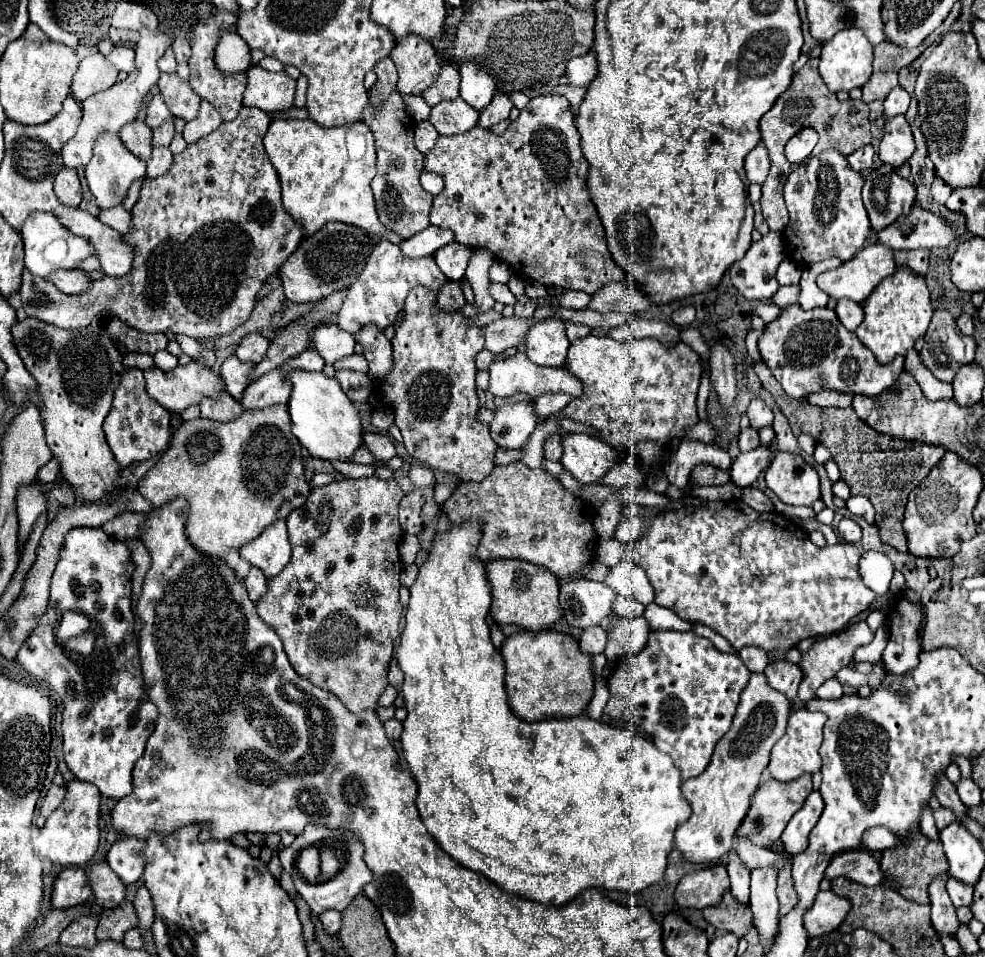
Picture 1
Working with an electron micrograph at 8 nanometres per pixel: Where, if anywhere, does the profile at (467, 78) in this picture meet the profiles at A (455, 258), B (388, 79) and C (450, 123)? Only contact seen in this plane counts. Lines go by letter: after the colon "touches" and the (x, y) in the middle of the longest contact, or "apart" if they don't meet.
A: apart
B: apart
C: touches (468, 103)

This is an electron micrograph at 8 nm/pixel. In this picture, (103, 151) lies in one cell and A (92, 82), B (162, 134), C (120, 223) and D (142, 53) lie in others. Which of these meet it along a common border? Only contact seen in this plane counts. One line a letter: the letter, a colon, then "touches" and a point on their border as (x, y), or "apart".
A: apart
B: apart
C: touches (110, 207)
D: touches (94, 144)

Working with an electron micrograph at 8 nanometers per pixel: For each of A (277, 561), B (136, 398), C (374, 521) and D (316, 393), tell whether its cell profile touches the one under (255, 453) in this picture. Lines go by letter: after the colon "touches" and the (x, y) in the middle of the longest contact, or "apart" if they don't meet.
A: touches (262, 532)
B: touches (169, 442)
C: touches (301, 505)
D: touches (291, 429)

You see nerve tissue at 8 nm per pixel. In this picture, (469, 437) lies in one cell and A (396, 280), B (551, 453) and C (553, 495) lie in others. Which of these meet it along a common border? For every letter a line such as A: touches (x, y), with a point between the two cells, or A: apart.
A: touches (411, 291)
B: apart
C: touches (480, 480)

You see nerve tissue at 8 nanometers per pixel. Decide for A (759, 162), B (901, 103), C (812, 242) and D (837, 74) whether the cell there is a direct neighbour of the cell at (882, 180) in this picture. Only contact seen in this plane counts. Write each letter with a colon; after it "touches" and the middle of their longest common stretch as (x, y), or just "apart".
A: apart
B: apart
C: touches (863, 202)
D: apart

